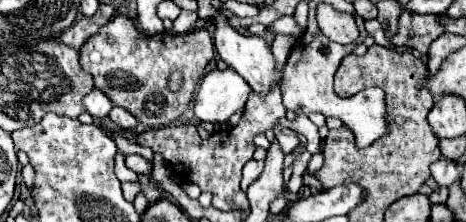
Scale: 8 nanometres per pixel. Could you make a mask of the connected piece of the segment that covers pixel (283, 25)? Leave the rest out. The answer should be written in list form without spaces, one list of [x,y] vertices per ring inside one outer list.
[[[282,16],[278,18],[272,26],[270,26],[272,32],[276,34],[290,34],[290,36],[300,36],[304,32],[304,28],[300,28],[294,20],[294,16]]]

